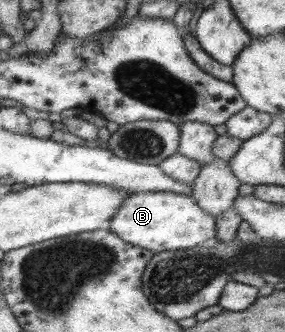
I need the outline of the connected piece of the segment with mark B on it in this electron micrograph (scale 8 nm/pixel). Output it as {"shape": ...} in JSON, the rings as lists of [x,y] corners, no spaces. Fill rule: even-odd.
{"shape":[[[161,191],[128,195],[110,219],[108,229],[122,240],[153,253],[196,247],[217,235],[216,218],[202,210],[191,195]]]}

